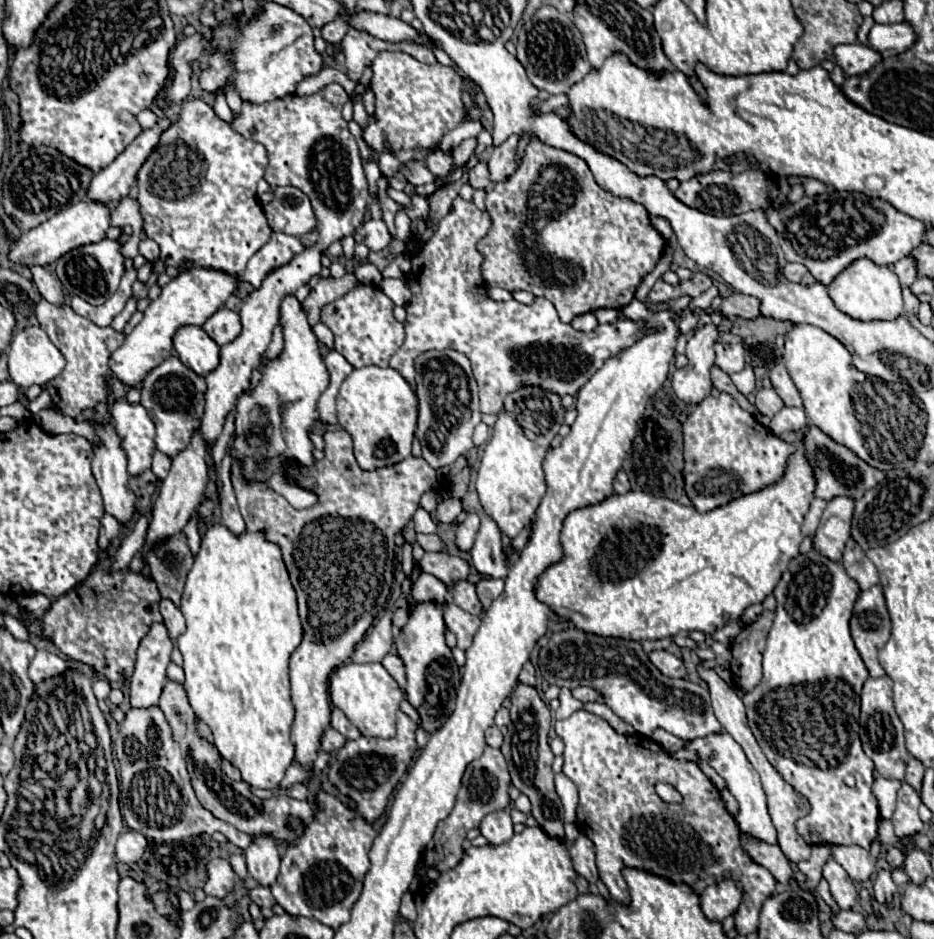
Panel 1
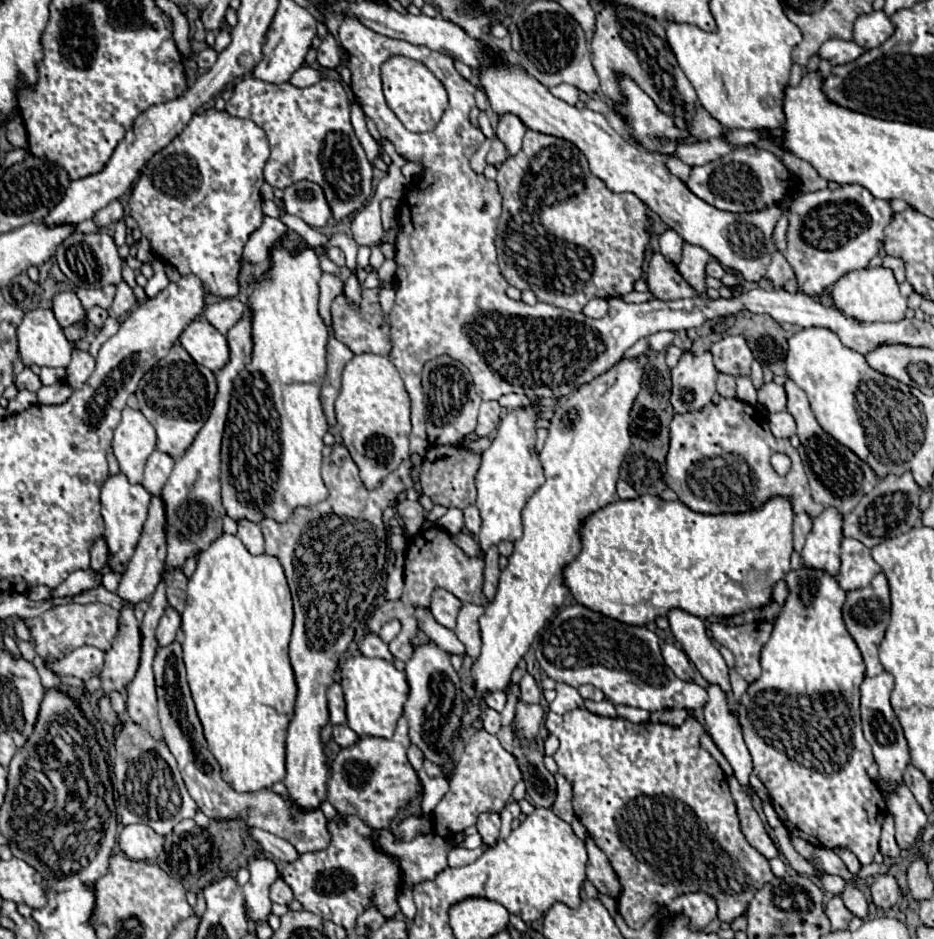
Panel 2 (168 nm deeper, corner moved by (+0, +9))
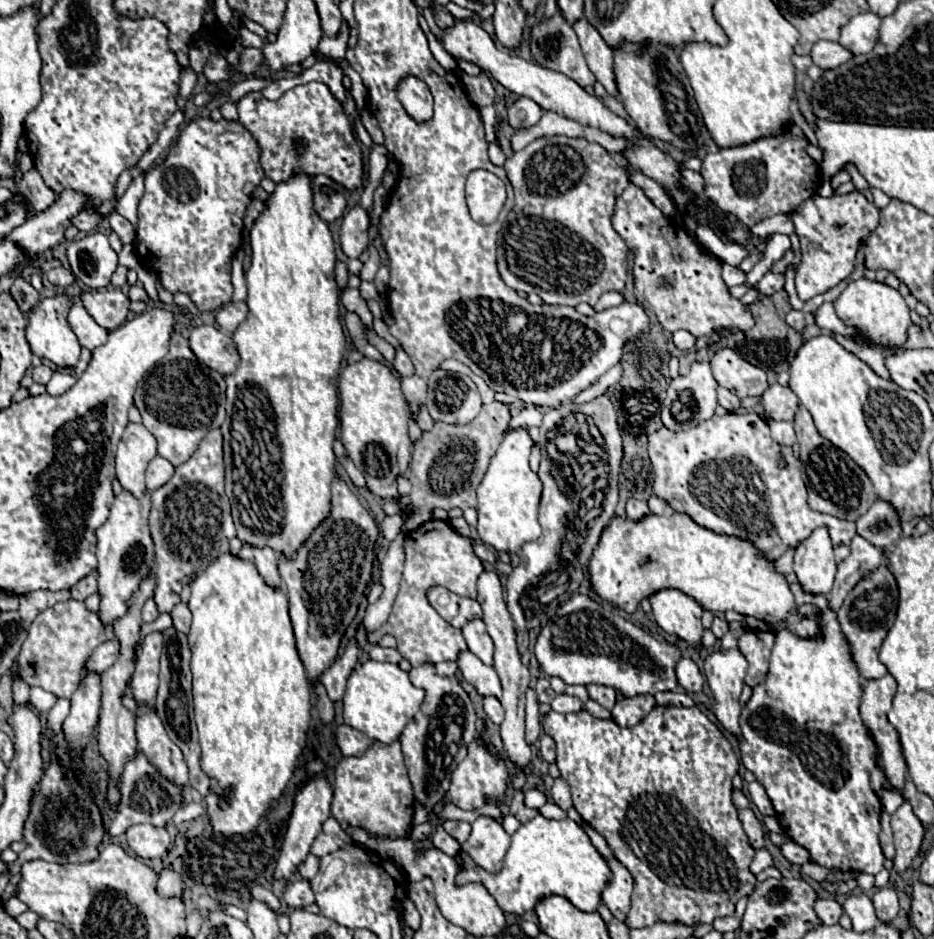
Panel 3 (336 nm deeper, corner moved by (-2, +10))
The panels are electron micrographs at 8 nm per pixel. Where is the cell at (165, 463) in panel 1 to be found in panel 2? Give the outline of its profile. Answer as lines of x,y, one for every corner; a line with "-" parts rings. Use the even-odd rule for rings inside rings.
154,451
150,457
148,457
148,463
146,463
146,471
144,471
144,489
152,495
160,493
164,483
168,481
170,473
172,473
172,467
174,467
174,459
168,455
168,453
162,453
162,451

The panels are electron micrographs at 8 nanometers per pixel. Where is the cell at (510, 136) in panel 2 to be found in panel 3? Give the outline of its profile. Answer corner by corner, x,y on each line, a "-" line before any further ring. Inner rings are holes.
520,98
508,108
508,124
512,128
530,128
538,124
542,114
544,114
542,108
534,100

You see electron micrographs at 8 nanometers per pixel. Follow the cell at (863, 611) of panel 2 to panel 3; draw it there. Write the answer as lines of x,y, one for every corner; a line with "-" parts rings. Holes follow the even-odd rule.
880,566
880,568
876,568
876,572
868,572
868,576
864,576
864,580
860,580
860,584
856,584
856,588
846,596
842,608
838,610
838,624
840,624
840,630
846,638
846,642
850,644
852,662
856,664
860,676
866,680
888,674
886,666
878,660
878,650
880,650
880,644
886,638
890,626
894,624
896,608
898,608
896,580
886,566

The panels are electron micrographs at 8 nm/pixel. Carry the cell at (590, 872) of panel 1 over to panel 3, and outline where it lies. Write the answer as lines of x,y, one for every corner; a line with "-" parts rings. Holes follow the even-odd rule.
610,860
608,864
610,864
612,872
614,872
614,878
604,888
602,902
608,906
608,910
612,912
614,918
624,922
628,918
628,908
630,908
632,876
630,876
630,872
618,860

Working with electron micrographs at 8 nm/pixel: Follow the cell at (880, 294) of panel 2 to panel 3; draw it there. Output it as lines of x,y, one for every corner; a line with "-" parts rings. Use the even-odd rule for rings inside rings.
856,280
850,282
848,288
838,296
834,302
836,314
844,324
850,328
856,328
856,332
864,338
864,342
876,350
884,350
890,354
904,352
904,340
908,340
908,328
910,328
910,308
906,306
904,298
898,290
880,284
876,280

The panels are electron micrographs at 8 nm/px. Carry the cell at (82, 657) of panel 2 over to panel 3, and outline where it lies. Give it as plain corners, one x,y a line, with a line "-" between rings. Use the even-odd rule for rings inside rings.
112,638
112,640
100,644
100,646
90,654
86,666
88,666
90,670
104,672
106,668
110,668
110,666
118,660
118,656
120,656
120,642
118,642
116,638

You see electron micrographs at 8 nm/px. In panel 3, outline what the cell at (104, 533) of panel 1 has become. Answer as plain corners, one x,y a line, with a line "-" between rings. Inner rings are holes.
92,572
90,576
86,576
86,578
82,578
70,592
72,592
72,598
74,600
80,600
80,602
84,602
90,594
94,594
96,592
96,572

